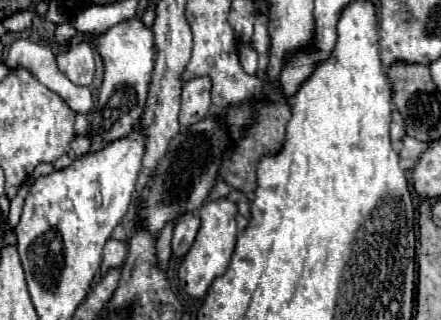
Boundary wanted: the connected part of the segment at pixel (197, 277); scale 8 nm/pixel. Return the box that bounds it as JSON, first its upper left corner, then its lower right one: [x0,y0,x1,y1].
[179,199,237,299]

